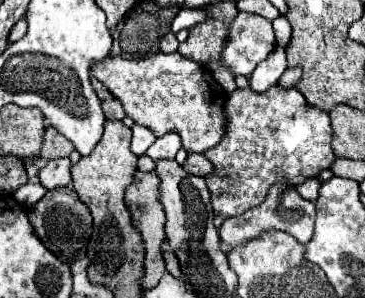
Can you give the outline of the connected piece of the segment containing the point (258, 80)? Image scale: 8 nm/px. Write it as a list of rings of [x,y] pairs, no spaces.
[[[275,47],[271,51],[271,55],[267,59],[263,59],[255,71],[249,77],[251,89],[257,93],[267,91],[271,85],[275,85],[279,81],[279,77],[283,75],[283,71],[287,69],[287,61],[285,61],[285,49],[283,47]]]

